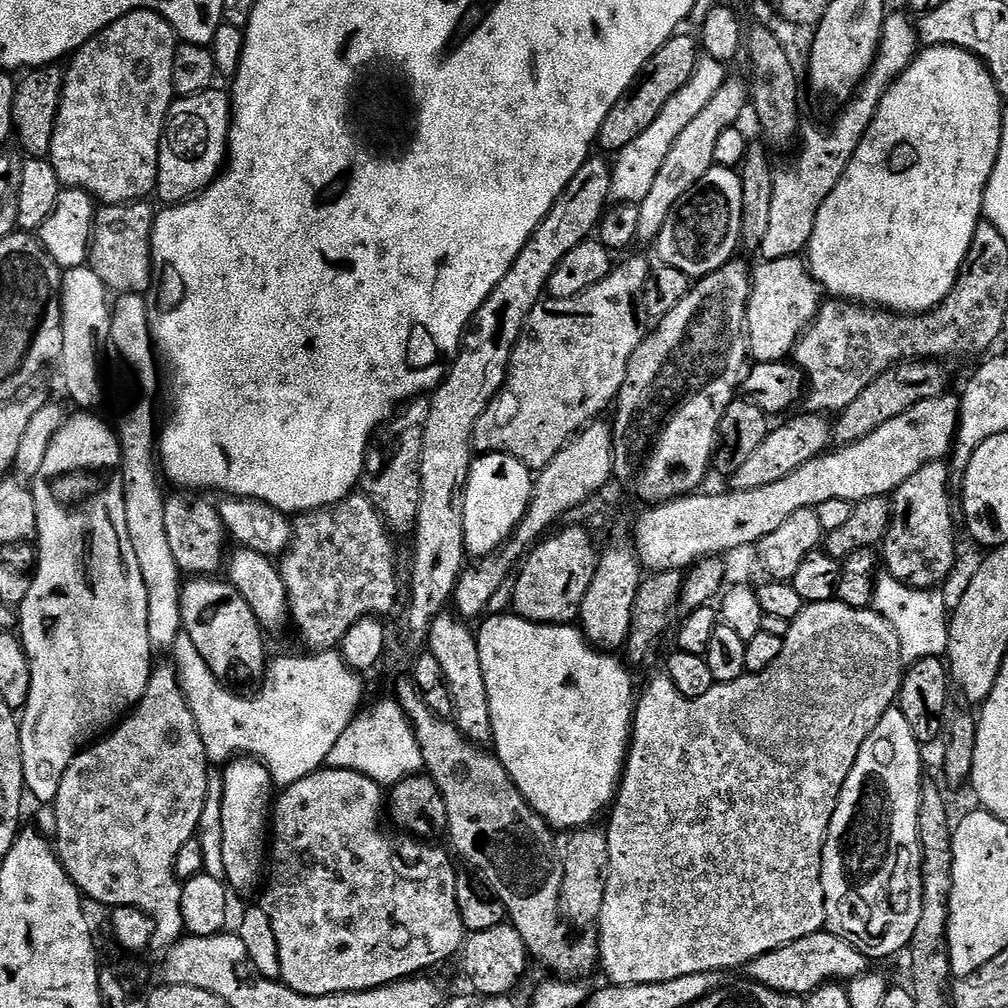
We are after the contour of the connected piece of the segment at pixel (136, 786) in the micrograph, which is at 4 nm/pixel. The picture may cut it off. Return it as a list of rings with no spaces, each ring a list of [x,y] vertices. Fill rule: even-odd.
[[[168,663],[162,665],[161,668],[160,665],[153,667],[152,676],[139,697],[136,707],[111,729],[110,734],[97,739],[95,743],[85,747],[76,755],[70,762],[70,766],[62,774],[58,786],[54,805],[54,811],[56,811],[54,847],[60,857],[60,863],[68,872],[68,877],[76,883],[76,887],[89,901],[92,899],[97,900],[100,904],[108,904],[109,909],[137,908],[142,910],[149,921],[152,919],[152,944],[154,947],[160,948],[159,950],[167,950],[172,945],[180,943],[186,932],[182,914],[182,882],[174,874],[174,858],[178,858],[178,850],[182,850],[182,846],[186,846],[186,842],[190,842],[197,835],[202,810],[206,806],[209,771],[210,761],[206,754],[206,746],[202,746],[202,734],[198,734],[194,714],[186,702],[184,691],[180,689],[180,678],[176,674],[176,669],[171,663]]]

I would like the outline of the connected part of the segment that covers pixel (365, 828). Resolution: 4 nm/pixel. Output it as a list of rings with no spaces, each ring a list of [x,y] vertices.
[[[323,767],[319,772],[312,772],[306,778],[302,778],[298,782],[294,782],[288,788],[283,789],[275,797],[274,807],[270,817],[270,875],[266,880],[266,887],[263,889],[264,901],[262,907],[266,918],[270,918],[270,926],[274,930],[274,938],[278,942],[278,958],[280,959],[280,980],[290,990],[294,990],[298,994],[306,994],[307,996],[333,996],[339,992],[368,992],[371,988],[381,988],[383,984],[393,984],[395,980],[406,980],[415,977],[417,974],[424,974],[427,968],[432,968],[435,964],[440,964],[443,960],[448,960],[452,955],[459,953],[464,947],[466,939],[466,929],[462,922],[462,914],[458,914],[458,898],[456,897],[456,878],[458,875],[457,869],[452,869],[453,857],[443,852],[440,848],[435,848],[435,843],[425,842],[411,834],[396,834],[400,836],[391,836],[388,832],[383,832],[380,829],[380,811],[384,812],[386,808],[386,796],[382,791],[381,785],[377,784],[368,776],[362,773],[355,772],[348,769],[332,769],[330,767]]]

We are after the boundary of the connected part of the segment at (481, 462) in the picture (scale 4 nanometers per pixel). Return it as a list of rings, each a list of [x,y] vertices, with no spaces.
[[[490,452],[473,459],[464,495],[464,547],[469,557],[490,556],[511,538],[532,500],[533,483],[533,473],[518,458]]]

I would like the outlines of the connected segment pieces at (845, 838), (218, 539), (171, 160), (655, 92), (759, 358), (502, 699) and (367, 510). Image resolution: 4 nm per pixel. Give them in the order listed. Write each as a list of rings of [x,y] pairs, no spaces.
[[[898,706],[890,707],[886,714],[882,714],[882,722],[874,726],[870,737],[862,744],[858,758],[846,778],[846,782],[840,791],[838,806],[834,810],[834,818],[828,827],[828,837],[824,843],[824,853],[822,854],[822,894],[824,895],[824,905],[826,914],[824,922],[827,931],[833,932],[838,938],[850,942],[850,946],[857,948],[860,953],[868,957],[869,961],[884,960],[887,956],[892,956],[895,952],[903,953],[912,943],[915,927],[918,926],[919,915],[922,912],[922,884],[921,884],[921,838],[918,834],[918,806],[921,805],[920,790],[921,781],[916,781],[916,764],[920,760],[921,745],[917,744],[914,738],[914,730],[910,730],[910,722],[906,722],[906,714]]]
[[[176,490],[165,499],[166,539],[170,542],[170,550],[174,554],[174,562],[178,562],[181,573],[188,576],[206,578],[217,575],[226,560],[224,540],[226,531],[220,520],[217,505],[208,500],[196,500],[197,493],[192,490]]]
[[[209,90],[202,94],[194,94],[193,96],[182,96],[172,101],[172,108],[168,111],[168,121],[164,124],[164,136],[160,140],[160,165],[158,166],[158,178],[156,179],[157,197],[161,196],[164,199],[165,205],[171,206],[186,200],[192,199],[194,196],[200,195],[205,188],[210,187],[216,181],[217,176],[222,171],[222,165],[226,160],[226,149],[228,146],[228,129],[232,127],[232,102],[227,91],[216,92],[217,90]]]
[[[677,34],[671,36],[667,42],[653,56],[648,59],[646,66],[632,79],[632,85],[614,102],[610,114],[606,114],[606,122],[602,122],[598,137],[598,148],[601,153],[615,154],[630,146],[638,134],[643,134],[647,128],[662,114],[662,106],[690,82],[690,74],[694,74],[694,66],[699,62],[702,55],[698,47],[695,35],[683,36]]]
[[[791,256],[777,260],[764,260],[757,268],[751,269],[752,293],[748,299],[748,322],[746,335],[751,359],[757,364],[783,361],[795,349],[796,341],[801,332],[816,317],[816,311],[822,303],[822,289],[812,273],[808,271],[803,259]]]
[[[501,614],[501,615],[489,615],[481,628],[478,628],[476,632],[476,645],[478,646],[478,654],[482,658],[482,674],[486,678],[486,694],[490,698],[490,722],[492,723],[492,744],[494,745],[494,755],[497,760],[502,762],[502,766],[510,774],[510,778],[514,782],[514,786],[518,786],[518,790],[526,798],[526,802],[532,807],[537,814],[542,817],[547,824],[552,825],[556,830],[571,830],[574,828],[586,828],[593,823],[592,820],[600,811],[607,809],[609,805],[616,799],[616,793],[618,791],[618,785],[622,779],[622,769],[624,767],[625,759],[628,755],[630,747],[630,737],[632,734],[632,721],[634,719],[634,709],[636,707],[636,701],[638,699],[638,692],[632,689],[632,676],[627,672],[629,669],[626,667],[623,659],[615,660],[616,656],[609,654],[607,651],[601,651],[600,648],[593,646],[588,637],[585,636],[579,627],[572,624],[535,624],[533,620],[524,620],[522,617],[515,614]]]
[[[353,494],[347,496],[344,500],[340,500],[337,504],[333,504],[330,508],[317,508],[314,512],[305,512],[295,517],[292,527],[292,539],[288,544],[288,549],[279,557],[278,567],[282,574],[282,582],[286,582],[286,590],[288,591],[288,611],[290,613],[291,623],[296,624],[296,632],[309,644],[312,650],[332,650],[339,645],[341,638],[346,634],[346,630],[350,630],[350,626],[354,626],[354,622],[358,622],[363,616],[383,617],[383,612],[388,612],[396,604],[396,595],[401,595],[402,580],[400,584],[400,576],[396,573],[396,544],[393,533],[385,523],[384,517],[377,512],[375,505],[372,504],[368,496],[364,494]]]

